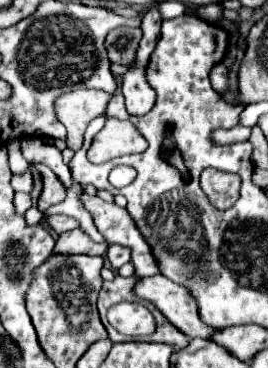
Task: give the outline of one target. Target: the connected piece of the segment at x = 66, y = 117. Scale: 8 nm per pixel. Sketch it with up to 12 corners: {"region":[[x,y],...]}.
{"region":[[95,89],[65,93],[55,101],[67,127],[67,147],[77,151],[91,119],[112,98]]}

